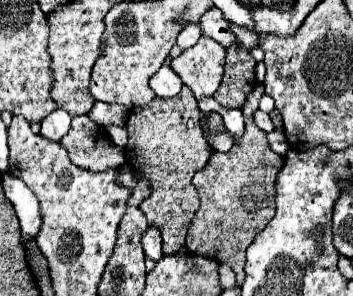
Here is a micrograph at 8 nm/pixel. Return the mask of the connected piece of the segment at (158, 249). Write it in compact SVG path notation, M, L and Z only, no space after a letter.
M148 227L148 231L142 237L142 247L144 247L144 253L146 253L148 271L150 271L150 267L156 265L156 261L164 257L164 253L162 253L162 237L160 237L160 231L156 227Z

